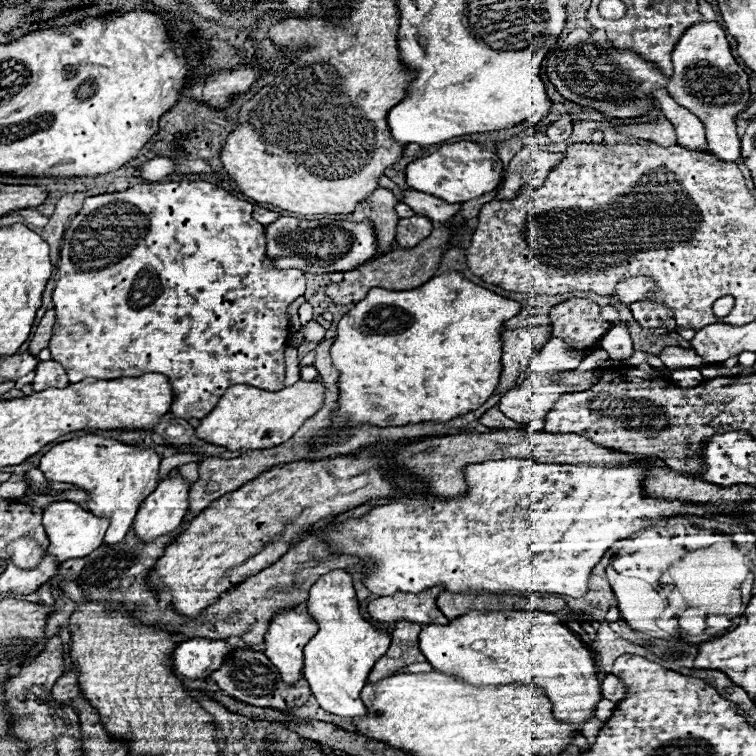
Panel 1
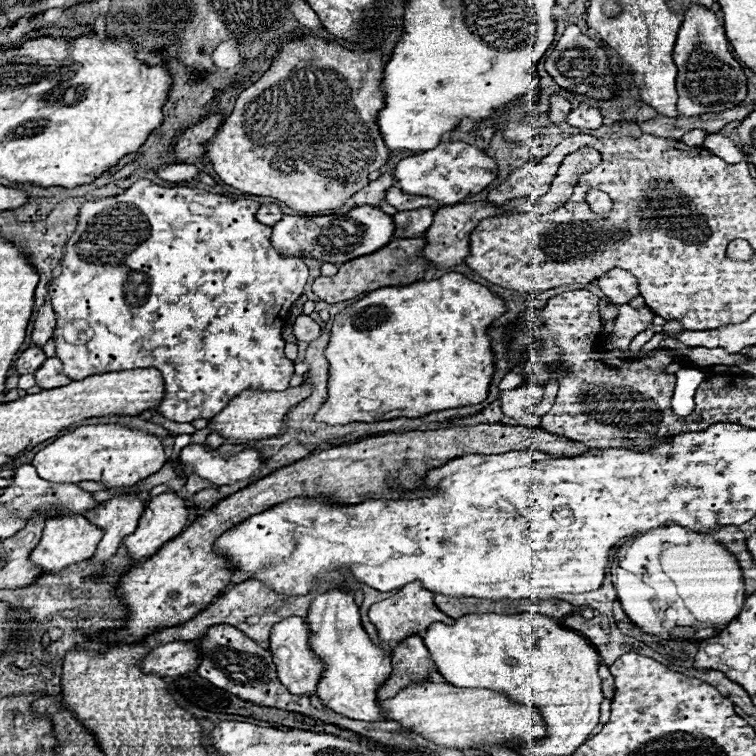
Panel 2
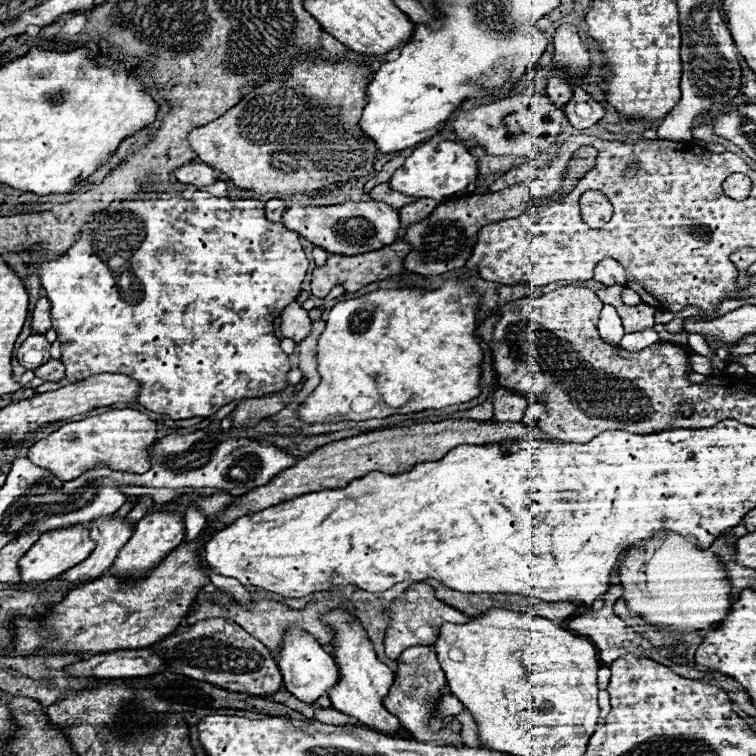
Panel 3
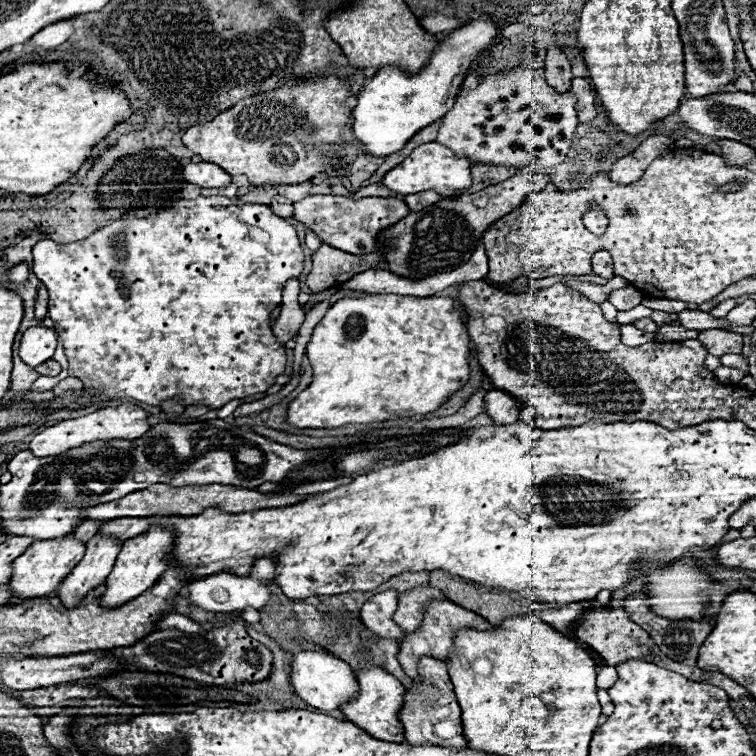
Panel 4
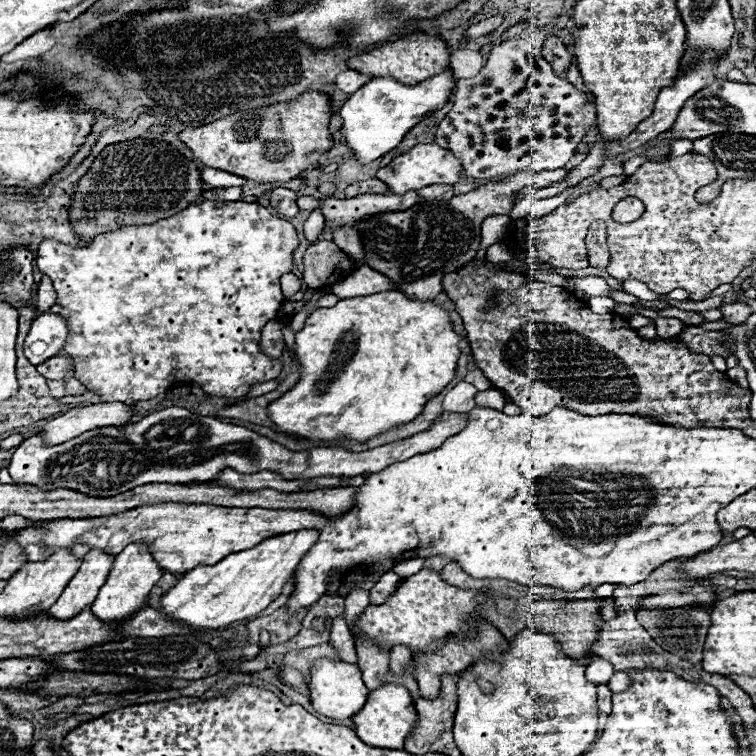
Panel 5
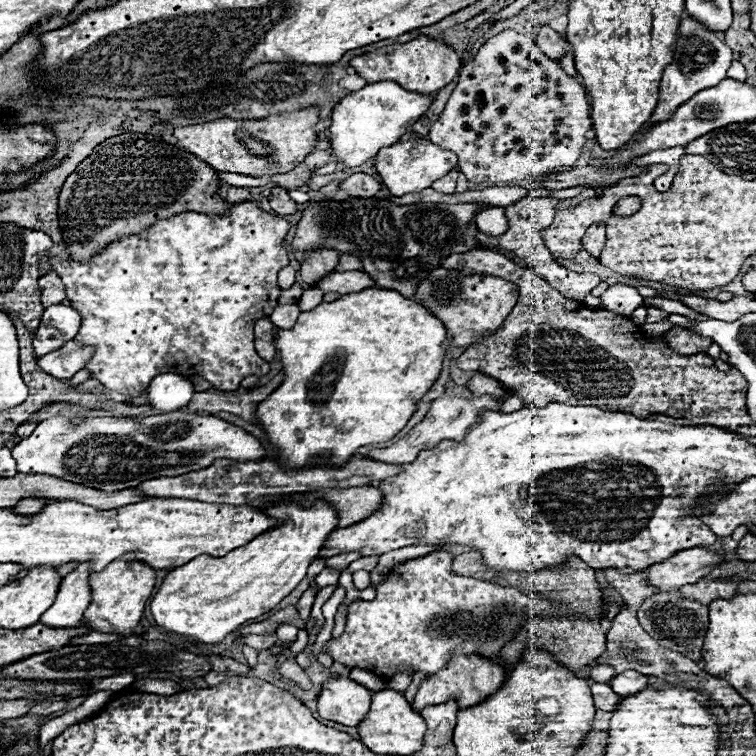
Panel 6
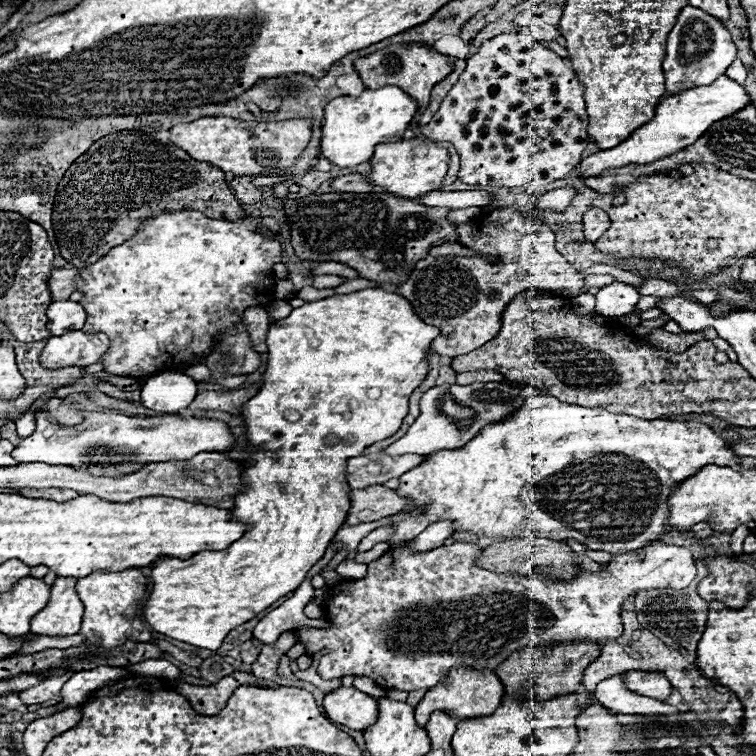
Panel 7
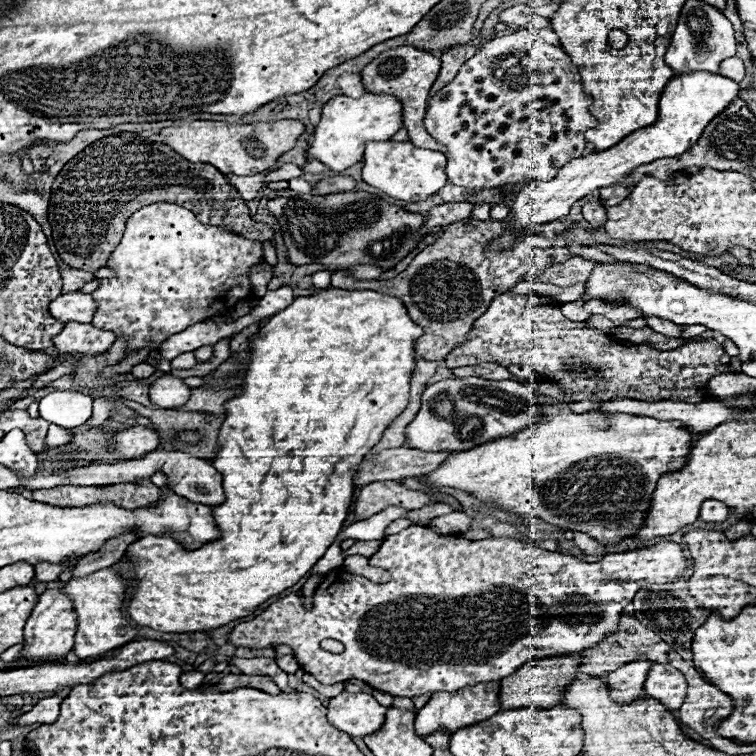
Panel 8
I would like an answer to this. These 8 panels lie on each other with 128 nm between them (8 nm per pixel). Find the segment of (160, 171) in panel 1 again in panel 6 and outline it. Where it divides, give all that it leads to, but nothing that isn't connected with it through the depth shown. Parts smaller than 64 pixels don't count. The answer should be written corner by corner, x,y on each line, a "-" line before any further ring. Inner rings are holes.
218,172
220,182
226,182
230,186
236,188
254,188
254,186
262,186
260,178
252,178
252,176
244,176
244,174
232,174
232,172

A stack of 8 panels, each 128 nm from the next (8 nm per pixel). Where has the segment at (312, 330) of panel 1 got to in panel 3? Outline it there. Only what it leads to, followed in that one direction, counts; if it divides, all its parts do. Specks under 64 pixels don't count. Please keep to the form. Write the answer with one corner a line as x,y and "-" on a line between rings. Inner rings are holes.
292,302
282,312
280,318
282,318
284,338
290,338
294,342
302,342
312,332
312,320
308,318
308,312
298,302

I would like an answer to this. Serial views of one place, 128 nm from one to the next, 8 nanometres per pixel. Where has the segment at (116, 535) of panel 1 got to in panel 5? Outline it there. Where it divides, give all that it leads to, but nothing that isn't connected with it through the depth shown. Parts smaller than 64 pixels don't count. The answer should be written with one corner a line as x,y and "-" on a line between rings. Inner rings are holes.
104,402
104,404
92,404
84,408
74,408
54,420
50,420
42,428
44,446
50,444
64,444
84,432
90,432
92,428
106,428
106,426
124,426
132,422
132,408
124,402
-
88,550
88,554
82,558
82,566
76,572
76,576
68,582
62,596
56,600
56,604
48,610
54,618
68,620
82,612
82,608
90,606
92,600
96,600
98,590
104,586
104,580
108,578
108,572
112,570
114,558
106,552

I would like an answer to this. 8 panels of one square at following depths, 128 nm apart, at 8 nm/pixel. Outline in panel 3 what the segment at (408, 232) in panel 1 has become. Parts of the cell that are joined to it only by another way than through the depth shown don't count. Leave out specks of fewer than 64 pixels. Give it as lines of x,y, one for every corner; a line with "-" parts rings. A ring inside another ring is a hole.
416,200
414,204
402,206
398,210
400,212
400,224
402,224
402,228
408,228
410,224
416,224
420,220
426,220
436,206
438,206
436,200

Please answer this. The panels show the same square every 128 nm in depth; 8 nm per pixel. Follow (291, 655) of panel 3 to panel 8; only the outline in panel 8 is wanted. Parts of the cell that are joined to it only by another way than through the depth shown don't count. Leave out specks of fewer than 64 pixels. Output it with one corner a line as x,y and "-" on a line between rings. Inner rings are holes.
342,692
328,704
328,722
350,736
366,736
384,724
386,708
380,706
370,694

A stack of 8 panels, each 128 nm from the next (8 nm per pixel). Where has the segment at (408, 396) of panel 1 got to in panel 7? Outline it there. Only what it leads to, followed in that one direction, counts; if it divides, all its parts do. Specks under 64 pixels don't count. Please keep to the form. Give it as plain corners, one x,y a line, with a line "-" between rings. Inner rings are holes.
366,288
366,290
358,290
352,294
336,294
324,300
316,300
316,302
306,302
300,308
294,308
292,314
284,320
278,320
270,326
268,330
268,366
262,378
262,388
260,392
248,400
242,408
242,418
246,424
246,436
248,436
248,452
250,458
242,460
246,470
244,470
244,484
248,488
248,492
240,492
236,496
236,504
234,504
234,520
244,520
248,524
248,532
236,540
234,544
230,544
224,552
216,552
216,550
204,550
194,554
188,560
176,560
176,558
160,558
152,564
152,580
154,580
154,588
150,592
148,602
144,604
144,618
146,622
160,634
166,634
170,638
182,640
186,644
198,646
198,648
208,648
208,650
218,650
222,640
240,624
252,620
256,614
260,614
262,610
266,610
270,604
274,604
278,598
286,596
288,592
294,592
302,580
306,578
308,570
324,556
326,548
330,546
330,540
334,538
334,534
340,530
340,526
346,520
348,508
350,508
350,488
344,480
344,468
346,468
346,460
360,456
364,448
368,448
374,442
386,440
390,438
394,432
398,432
398,428
402,426
406,414
408,414
408,396
414,392
414,388
418,388
424,378
428,376
428,352
430,352
430,344
432,340
440,334
438,328
432,328
430,324
424,324
420,320
420,316
416,316
416,312
412,310
412,304
394,292
386,292
382,288
-
284,410
298,410
300,412
300,420
298,422
284,422

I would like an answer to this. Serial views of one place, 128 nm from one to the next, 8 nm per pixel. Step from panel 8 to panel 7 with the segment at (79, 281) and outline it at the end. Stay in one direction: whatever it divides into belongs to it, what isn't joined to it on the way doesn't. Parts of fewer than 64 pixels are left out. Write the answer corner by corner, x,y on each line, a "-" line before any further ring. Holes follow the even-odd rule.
54,268
48,278
48,288
52,294
52,300
68,300
70,294
76,290
78,282
78,270
76,268

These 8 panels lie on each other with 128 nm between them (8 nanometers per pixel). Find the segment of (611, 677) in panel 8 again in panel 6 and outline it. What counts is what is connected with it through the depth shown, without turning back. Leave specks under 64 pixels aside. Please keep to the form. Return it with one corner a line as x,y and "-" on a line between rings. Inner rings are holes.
592,684
592,694
594,694
594,706
604,712
612,712
616,708
616,704
622,700
610,688
610,684

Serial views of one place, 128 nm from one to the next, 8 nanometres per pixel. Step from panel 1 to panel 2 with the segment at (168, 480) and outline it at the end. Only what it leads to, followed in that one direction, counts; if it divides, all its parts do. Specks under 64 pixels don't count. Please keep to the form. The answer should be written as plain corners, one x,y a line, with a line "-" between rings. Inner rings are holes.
164,492
164,494
158,494
154,496
146,508
144,508
144,514
138,522
138,528
136,532
132,532
132,536
126,536
122,540
122,544
128,548
130,556
136,560
136,562
144,562
146,558
150,558
152,554
158,552
160,546
164,546
168,540
176,538
188,524
188,506
186,506
186,500
180,498
176,492

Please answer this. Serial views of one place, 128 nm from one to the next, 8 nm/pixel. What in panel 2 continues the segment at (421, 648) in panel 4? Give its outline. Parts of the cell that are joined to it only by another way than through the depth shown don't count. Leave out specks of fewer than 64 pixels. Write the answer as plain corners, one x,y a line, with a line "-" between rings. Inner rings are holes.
412,582
412,584
406,584
404,588
400,588
394,596
382,600
382,602
376,602
370,606
370,612
368,612
372,624
378,628
378,634
380,634
380,640
382,642
388,642
390,646
392,644
398,644
400,640
412,636
412,634
420,634
424,632
432,622
444,622
444,624
452,624
454,620
450,616
446,616
444,612
440,612
434,604
434,594
430,590
424,590
420,586
420,582

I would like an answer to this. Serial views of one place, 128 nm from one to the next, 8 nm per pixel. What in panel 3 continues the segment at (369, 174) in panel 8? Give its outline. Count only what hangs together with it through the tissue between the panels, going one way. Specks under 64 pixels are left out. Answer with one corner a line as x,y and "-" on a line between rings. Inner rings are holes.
442,140
442,142
426,142
416,146
412,156
406,158
404,166
394,172
390,188
406,196
446,202
456,196
472,194
476,182
478,182
478,160
466,150
466,146
452,140

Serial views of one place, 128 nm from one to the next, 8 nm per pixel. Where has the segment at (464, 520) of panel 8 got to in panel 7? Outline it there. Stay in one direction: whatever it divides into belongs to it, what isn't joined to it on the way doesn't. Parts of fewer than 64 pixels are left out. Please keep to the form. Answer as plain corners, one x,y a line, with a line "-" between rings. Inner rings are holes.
436,522
432,526
428,526
424,532
414,538
410,549
414,553
429,551
430,548
442,546
446,538
450,538
452,532
452,524
450,522

